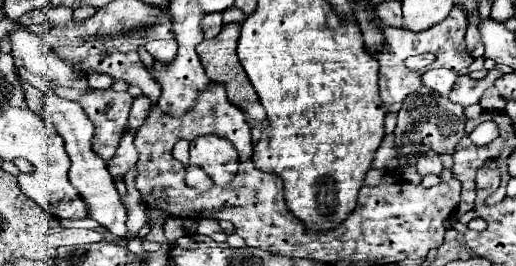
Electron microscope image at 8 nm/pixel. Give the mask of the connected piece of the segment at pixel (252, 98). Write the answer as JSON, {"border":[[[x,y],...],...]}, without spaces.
{"border":[[[224,24],[220,34],[212,40],[204,40],[196,46],[196,52],[200,56],[200,62],[206,70],[206,76],[214,82],[220,82],[224,88],[226,88],[226,94],[228,94],[228,100],[238,106],[246,116],[254,118],[254,120],[264,120],[266,114],[264,114],[264,108],[260,104],[260,98],[256,94],[256,90],[252,88],[246,72],[236,56],[236,42],[238,42],[238,32],[240,32],[240,24]]]}

